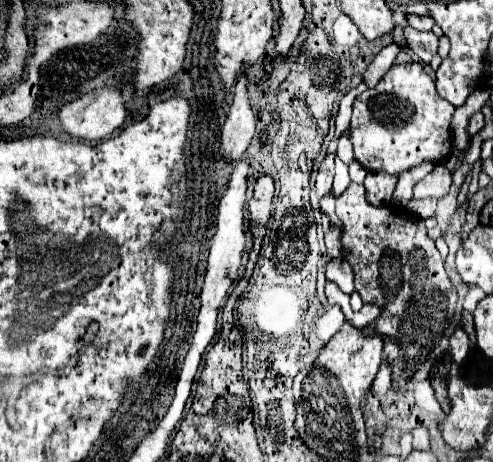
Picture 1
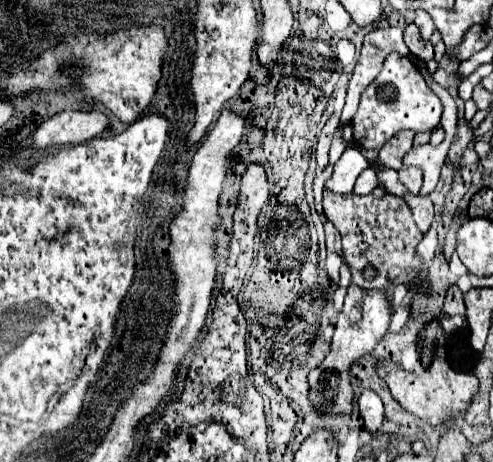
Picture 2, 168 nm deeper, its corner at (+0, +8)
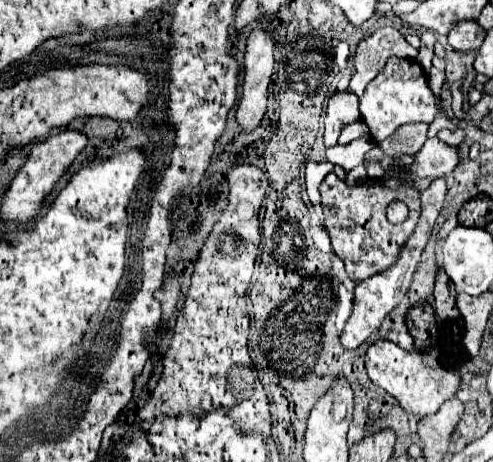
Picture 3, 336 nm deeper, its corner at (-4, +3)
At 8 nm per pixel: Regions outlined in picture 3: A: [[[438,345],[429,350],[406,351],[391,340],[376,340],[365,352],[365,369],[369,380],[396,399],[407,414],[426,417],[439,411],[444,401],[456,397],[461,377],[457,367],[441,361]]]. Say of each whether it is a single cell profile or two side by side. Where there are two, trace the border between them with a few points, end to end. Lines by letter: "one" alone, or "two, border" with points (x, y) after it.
A: one

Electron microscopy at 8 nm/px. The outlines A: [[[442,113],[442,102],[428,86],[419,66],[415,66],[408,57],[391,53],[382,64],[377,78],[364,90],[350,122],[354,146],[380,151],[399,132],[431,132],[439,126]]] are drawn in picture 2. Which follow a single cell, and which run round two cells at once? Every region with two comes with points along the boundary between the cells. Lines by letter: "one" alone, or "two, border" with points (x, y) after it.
A: one

